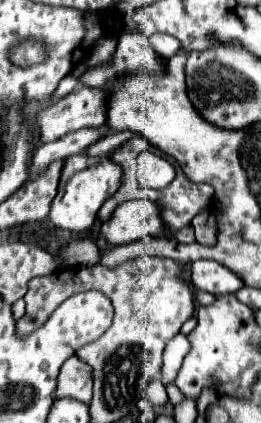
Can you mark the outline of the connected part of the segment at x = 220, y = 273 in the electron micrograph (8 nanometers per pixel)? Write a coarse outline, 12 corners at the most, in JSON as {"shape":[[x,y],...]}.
{"shape":[[214,260],[192,264],[192,284],[214,296],[244,286],[238,274]]}

